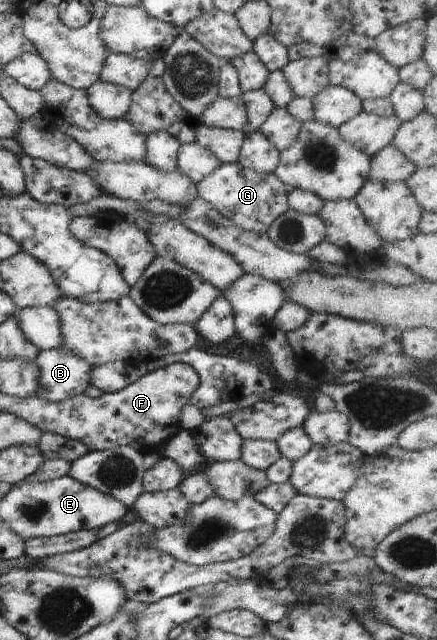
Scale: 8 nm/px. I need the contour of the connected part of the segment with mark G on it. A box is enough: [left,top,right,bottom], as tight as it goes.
[194,161,289,232]

